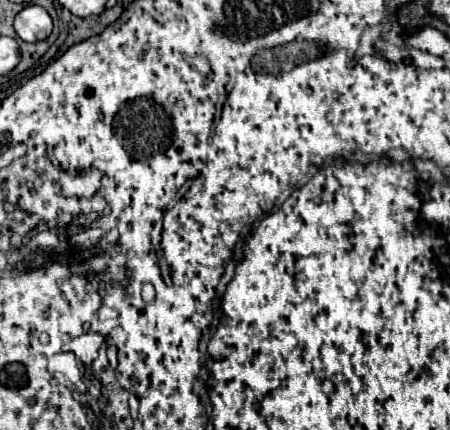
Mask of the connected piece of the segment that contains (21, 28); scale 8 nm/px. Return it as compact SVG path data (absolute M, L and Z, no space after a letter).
M30 4L16 16L14 28L24 42L40 42L52 32L52 18L42 6Z

